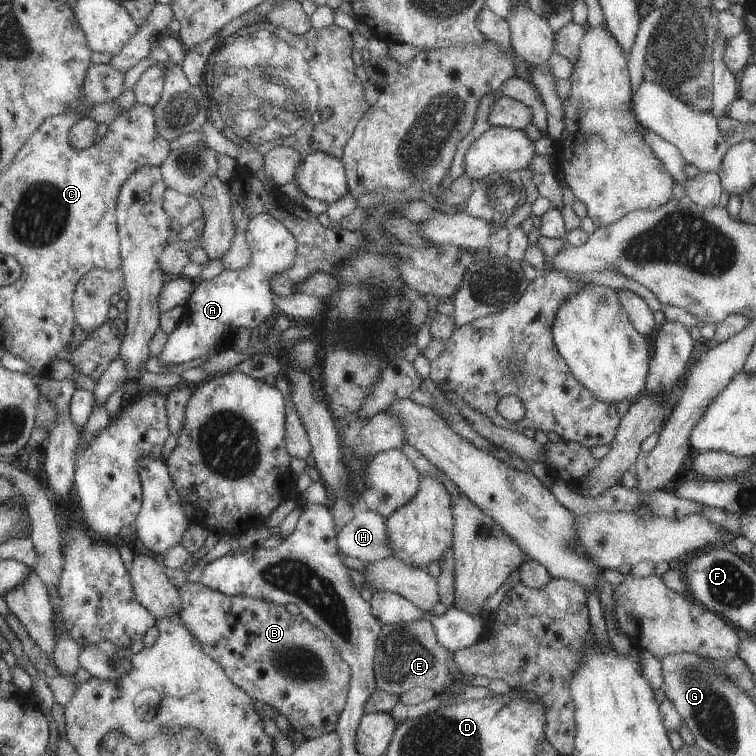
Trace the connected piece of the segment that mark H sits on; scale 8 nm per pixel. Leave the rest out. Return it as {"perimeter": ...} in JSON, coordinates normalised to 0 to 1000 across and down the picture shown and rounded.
{"perimeter":[[[475,677],[447,705],[448,730],[475,738],[479,746],[519,735],[512,720],[511,687],[499,677]]]}

